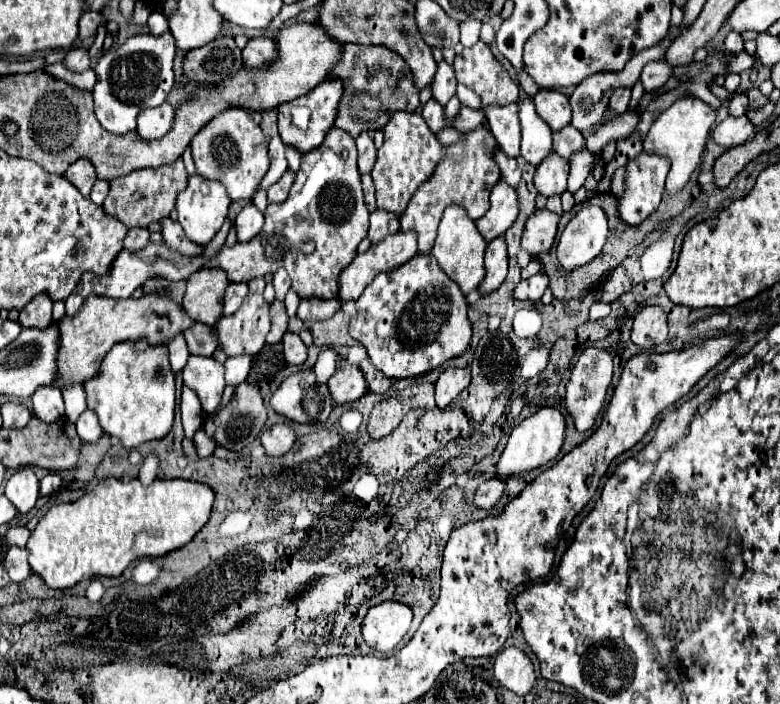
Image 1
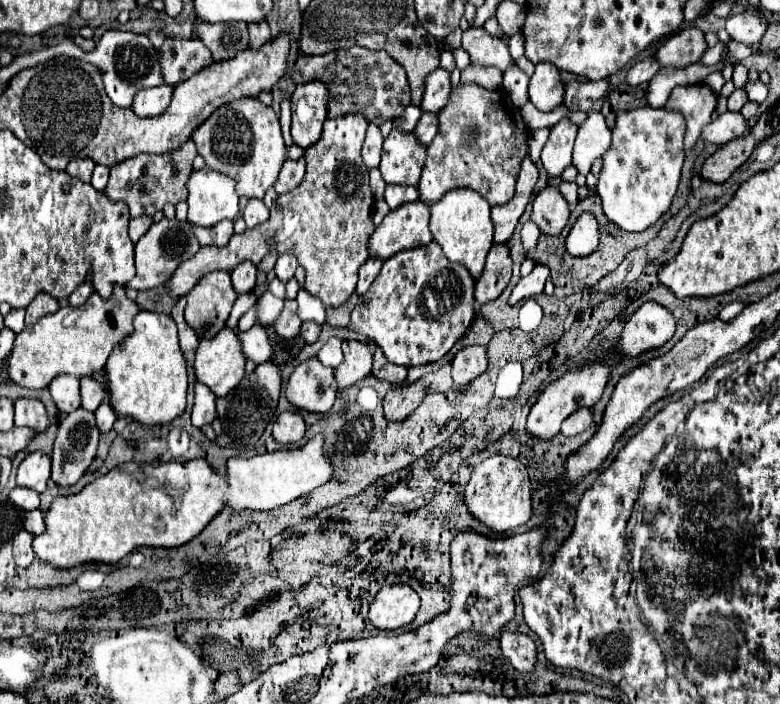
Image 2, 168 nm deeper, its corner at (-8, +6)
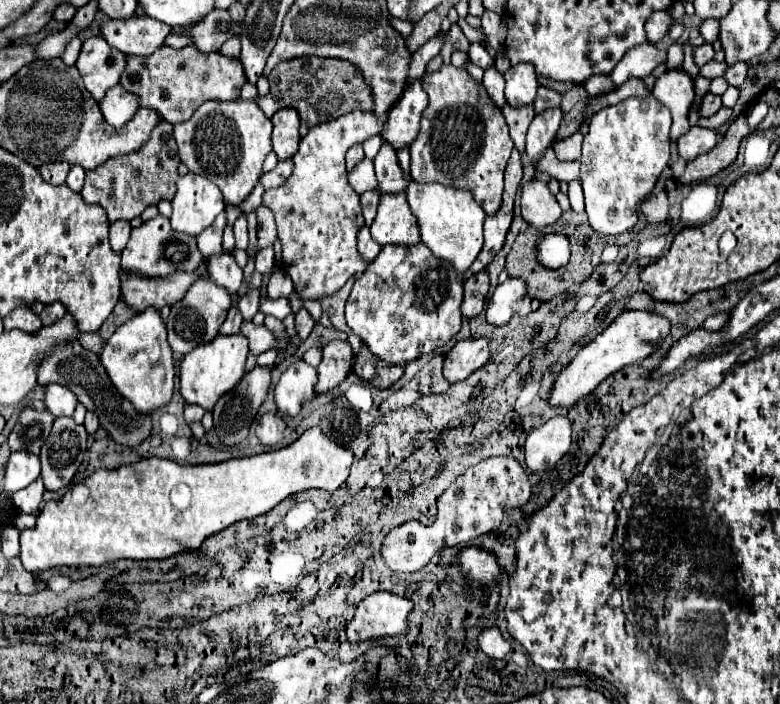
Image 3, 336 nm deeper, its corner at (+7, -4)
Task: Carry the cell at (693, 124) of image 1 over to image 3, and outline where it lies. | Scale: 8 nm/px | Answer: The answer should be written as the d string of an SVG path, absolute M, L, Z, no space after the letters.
M666 70L656 78L652 94L670 110L672 130L670 138L678 140L690 130L688 110L694 100L694 82L684 70Z

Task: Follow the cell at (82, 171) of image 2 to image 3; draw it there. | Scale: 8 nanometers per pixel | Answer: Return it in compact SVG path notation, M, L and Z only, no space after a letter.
M52 162L52 164L44 164L44 166L40 166L38 170L40 170L40 174L44 176L46 182L58 186L58 184L64 184L64 182L66 182L68 168L70 168L68 162Z

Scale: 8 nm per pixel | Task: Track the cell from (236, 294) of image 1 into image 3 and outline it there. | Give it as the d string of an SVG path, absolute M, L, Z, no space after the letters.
M218 254L216 258L208 258L208 274L216 284L224 286L230 294L236 294L244 280L242 268L236 264L232 254Z

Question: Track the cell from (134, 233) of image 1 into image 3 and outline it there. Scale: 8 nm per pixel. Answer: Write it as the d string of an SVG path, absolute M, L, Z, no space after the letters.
M118 220L118 222L112 222L110 224L110 246L114 252L122 252L128 238L130 238L130 222L128 220Z

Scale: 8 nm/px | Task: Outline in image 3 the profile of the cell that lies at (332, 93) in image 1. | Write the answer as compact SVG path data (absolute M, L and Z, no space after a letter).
M292 108L278 110L272 116L272 124L274 124L272 148L274 148L276 156L278 156L278 160L292 158L296 154L298 142L300 142L300 134L298 134L300 118L298 118L298 112L292 110Z

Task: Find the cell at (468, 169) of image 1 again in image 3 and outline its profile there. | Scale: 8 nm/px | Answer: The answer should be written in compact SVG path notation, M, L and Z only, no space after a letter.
M442 64L442 68L434 74L422 76L422 88L428 94L428 106L422 112L420 132L416 140L410 144L410 174L416 182L438 182L452 188L472 190L476 202L482 210L492 216L500 210L502 204L502 184L504 184L504 168L508 164L514 142L508 134L508 126L504 122L502 110L492 102L482 82L474 80L464 68L456 68L452 64Z

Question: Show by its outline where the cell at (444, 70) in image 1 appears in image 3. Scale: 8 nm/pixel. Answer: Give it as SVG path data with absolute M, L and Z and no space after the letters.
M412 82L402 98L396 102L396 106L392 106L392 110L388 112L388 120L386 120L386 128L382 130L382 140L388 142L392 148L400 150L412 144L412 140L418 134L418 124L420 124L420 116L422 110L426 108L428 98L420 86L420 82Z

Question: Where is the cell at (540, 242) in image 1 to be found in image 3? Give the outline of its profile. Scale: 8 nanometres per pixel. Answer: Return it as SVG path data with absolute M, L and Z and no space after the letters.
M532 178L522 186L522 218L528 224L544 228L554 224L560 214L562 210L556 202L556 196L550 192L546 182Z

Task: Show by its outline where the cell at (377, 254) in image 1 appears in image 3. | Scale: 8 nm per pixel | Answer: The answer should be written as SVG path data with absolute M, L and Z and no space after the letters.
M404 192L382 194L378 204L378 214L370 226L372 238L380 244L418 244L420 230L416 226L416 216L412 214Z

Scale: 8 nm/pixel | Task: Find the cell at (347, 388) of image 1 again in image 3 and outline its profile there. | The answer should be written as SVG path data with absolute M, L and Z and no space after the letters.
M330 340L322 348L322 362L318 370L318 382L314 386L316 392L328 392L336 388L352 370L352 348L346 340Z

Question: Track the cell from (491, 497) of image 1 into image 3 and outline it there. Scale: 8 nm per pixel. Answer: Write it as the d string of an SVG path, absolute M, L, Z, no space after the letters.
M492 456L476 466L470 466L458 476L438 498L438 514L432 526L416 526L406 522L388 532L382 542L382 558L396 572L416 572L444 546L456 546L482 534L496 530L506 512L518 510L530 498L530 480L526 470L514 456Z

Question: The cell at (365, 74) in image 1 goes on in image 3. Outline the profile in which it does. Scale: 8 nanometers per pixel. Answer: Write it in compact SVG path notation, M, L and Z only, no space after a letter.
M300 56L286 62L280 62L270 74L270 92L266 96L258 96L260 110L272 118L280 108L296 108L300 116L300 136L312 126L328 122L332 118L340 118L352 110L372 112L372 94L360 74L350 62L338 58L320 58L320 56Z

